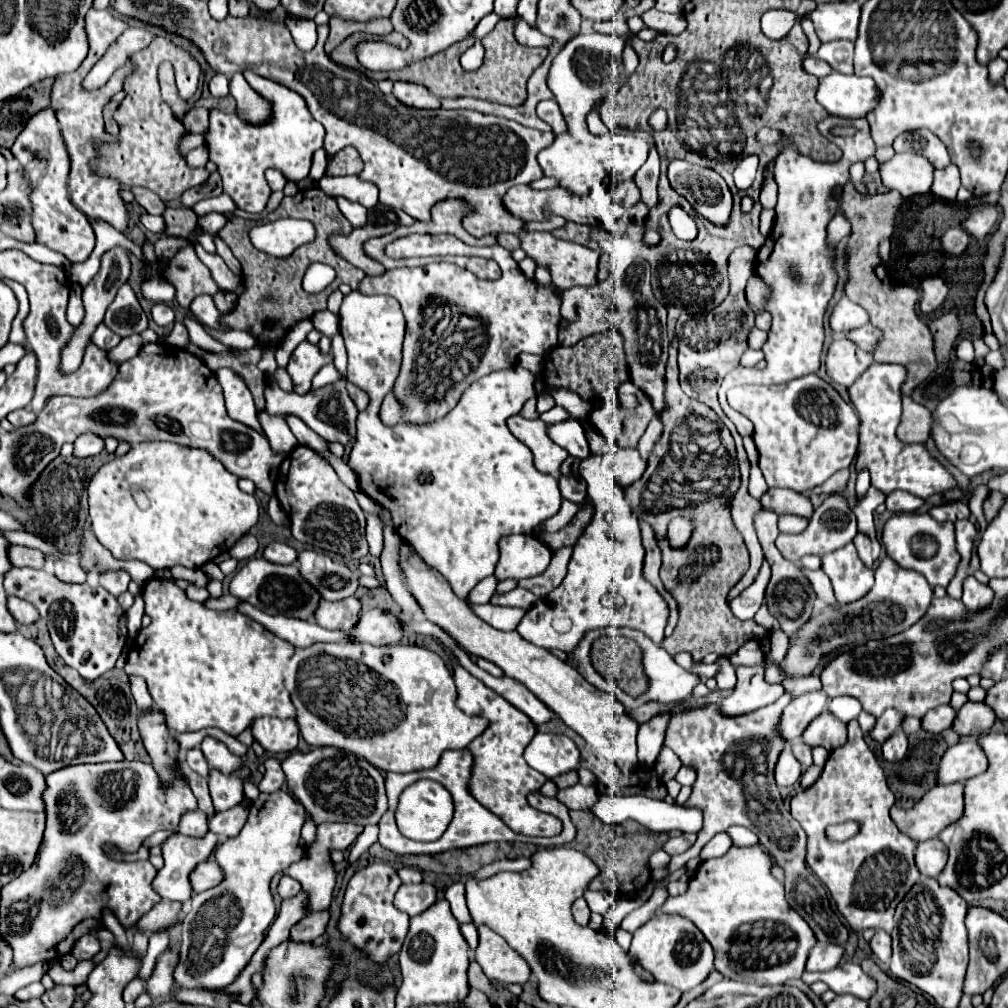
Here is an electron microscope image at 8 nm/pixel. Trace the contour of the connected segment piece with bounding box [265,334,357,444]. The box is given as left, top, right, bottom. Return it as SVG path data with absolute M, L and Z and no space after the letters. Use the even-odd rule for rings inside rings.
M339 334L333 336L331 340L331 354L333 354L333 364L337 368L337 372L341 372L341 380L337 380L337 384L329 384L323 386L319 390L309 390L307 394L295 394L295 392L285 392L281 390L273 378L267 382L265 388L265 398L267 398L267 412L269 414L293 414L297 418L301 418L313 432L321 434L325 440L329 442L341 442L347 444L351 442L351 438L355 436L355 418L357 418L357 406L353 404L353 400L347 394L347 376L345 376L345 368L347 368L347 352L345 352L345 344L343 338Z

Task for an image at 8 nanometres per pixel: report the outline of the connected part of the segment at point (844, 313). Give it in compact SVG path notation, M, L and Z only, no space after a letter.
M843 296L837 302L837 306L833 308L833 312L829 316L829 324L831 324L833 332L847 332L847 330L859 328L867 322L869 322L867 312L859 304L853 304L847 296Z

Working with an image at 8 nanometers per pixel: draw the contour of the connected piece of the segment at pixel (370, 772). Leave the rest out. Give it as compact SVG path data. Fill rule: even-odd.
M313 748L311 752L293 752L283 762L289 794L293 794L305 810L313 816L315 824L321 822L353 822L353 824L377 824L389 810L383 776L363 758L337 750L337 748Z

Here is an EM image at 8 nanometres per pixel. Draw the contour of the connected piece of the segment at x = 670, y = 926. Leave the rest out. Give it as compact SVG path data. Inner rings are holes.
M655 914L647 924L633 932L633 942L629 956L649 970L657 982L669 984L681 992L701 984L713 970L713 948L705 940L703 932L683 916Z

